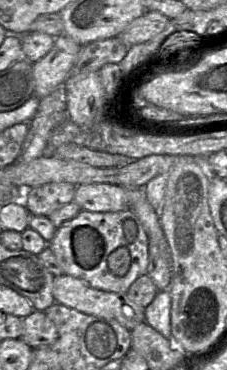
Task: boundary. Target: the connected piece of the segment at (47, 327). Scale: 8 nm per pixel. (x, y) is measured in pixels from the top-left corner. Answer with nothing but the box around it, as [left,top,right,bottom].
[21,311,58,349]

